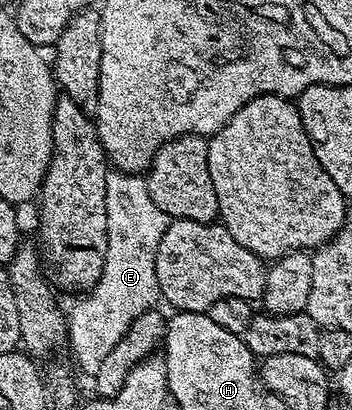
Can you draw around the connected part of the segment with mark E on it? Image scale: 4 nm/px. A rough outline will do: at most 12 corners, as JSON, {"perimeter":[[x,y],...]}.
{"perimeter":[[141,174],[106,177],[102,276],[68,311],[68,348],[100,373],[160,303],[168,216]]}

